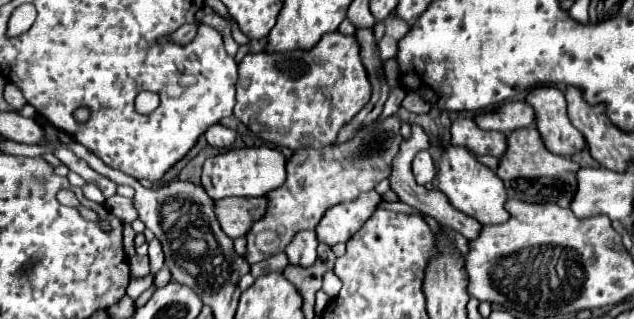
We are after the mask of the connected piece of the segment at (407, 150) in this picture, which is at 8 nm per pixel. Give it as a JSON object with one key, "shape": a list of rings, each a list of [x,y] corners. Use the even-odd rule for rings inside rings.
{"shape":[[[412,125],[412,137],[410,137],[410,139],[406,139],[406,141],[400,145],[400,151],[398,151],[398,155],[396,155],[396,161],[394,161],[394,165],[392,165],[392,175],[390,175],[392,191],[396,191],[396,193],[398,193],[400,201],[404,201],[404,203],[408,203],[408,205],[412,205],[412,207],[420,209],[422,213],[426,213],[426,215],[434,217],[440,225],[448,225],[448,227],[456,229],[458,233],[462,233],[462,235],[470,241],[472,237],[476,237],[476,233],[480,233],[480,223],[478,223],[474,217],[468,217],[468,215],[464,215],[464,213],[456,211],[454,207],[450,207],[448,199],[446,199],[446,197],[444,197],[438,189],[420,187],[420,185],[414,181],[414,177],[412,177],[410,163],[412,163],[414,155],[416,155],[418,151],[428,149],[428,147],[430,147],[430,143],[428,143],[428,137],[426,137],[426,133],[422,131],[422,127]]]}

